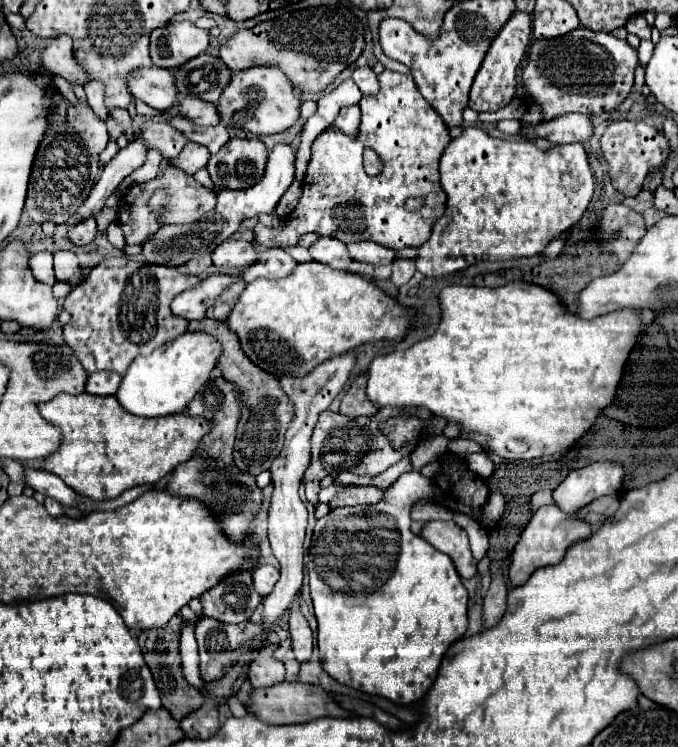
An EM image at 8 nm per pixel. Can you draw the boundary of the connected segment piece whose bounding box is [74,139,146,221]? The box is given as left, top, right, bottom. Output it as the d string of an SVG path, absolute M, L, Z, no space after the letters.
M140 139L128 143L126 149L120 149L120 153L104 167L102 177L92 187L88 199L78 207L74 219L84 221L88 217L94 217L104 207L110 193L120 185L120 181L128 177L132 171L136 171L144 161L146 161L146 149Z

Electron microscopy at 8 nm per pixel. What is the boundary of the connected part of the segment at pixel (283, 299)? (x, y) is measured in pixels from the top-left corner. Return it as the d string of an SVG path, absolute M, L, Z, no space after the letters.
M310 261L296 267L292 277L248 283L226 323L238 335L242 351L266 373L274 377L302 377L316 363L356 349L362 343L380 339L402 341L412 319L412 311L400 307L398 301L360 275L334 271L318 261Z

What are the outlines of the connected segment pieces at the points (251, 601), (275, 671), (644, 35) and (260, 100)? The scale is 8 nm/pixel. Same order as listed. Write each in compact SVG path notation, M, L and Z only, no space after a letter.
M242 569L222 577L200 597L200 603L206 617L224 623L244 623L250 619L258 603L262 603L262 597L254 589L252 569Z
M258 657L248 665L248 681L252 687L270 687L284 681L284 663L274 657Z
M636 15L626 23L626 31L638 35L640 39L650 39L650 25L646 23L644 15Z
M250 67L232 75L230 83L224 87L220 101L216 103L220 123L234 129L244 129L256 135L278 133L294 125L300 117L300 93L288 85L284 73L272 67Z

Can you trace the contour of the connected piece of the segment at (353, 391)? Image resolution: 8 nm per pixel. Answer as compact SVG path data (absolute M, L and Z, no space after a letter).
M362 373L354 383L352 387L348 389L348 393L344 395L342 403L340 403L340 413L348 415L348 417L358 417L358 415L372 415L376 413L376 405L368 403L364 399L364 385L366 385L366 375Z

